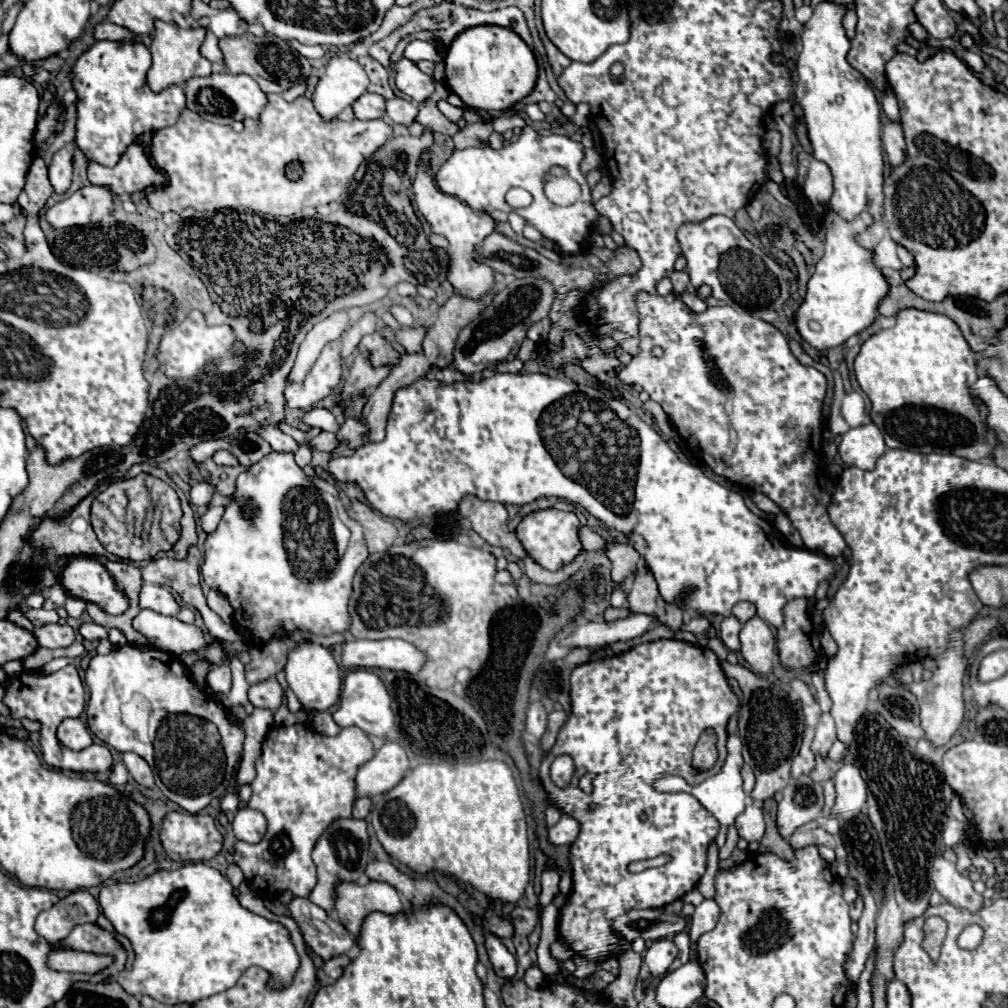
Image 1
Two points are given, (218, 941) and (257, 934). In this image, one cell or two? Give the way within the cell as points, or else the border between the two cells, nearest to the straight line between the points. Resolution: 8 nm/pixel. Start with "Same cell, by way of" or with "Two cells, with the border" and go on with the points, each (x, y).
Same cell, by way of (222, 925), (249, 931)

